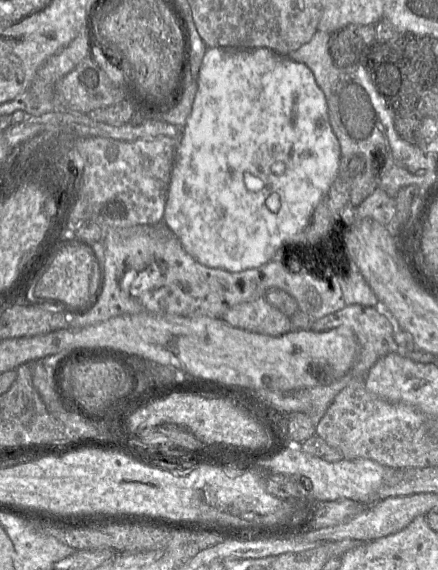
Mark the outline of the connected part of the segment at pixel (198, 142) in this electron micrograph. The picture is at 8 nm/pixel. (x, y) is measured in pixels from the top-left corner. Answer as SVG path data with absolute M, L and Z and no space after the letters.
M208 47L198 75L198 88L192 111L177 140L163 224L175 234L186 252L206 267L239 272L260 267L272 259L280 261L281 253L295 244L294 237L308 226L315 208L328 194L330 186L339 176L340 159L341 147L330 124L325 95L306 64L290 59L288 54L279 54L267 48Z

